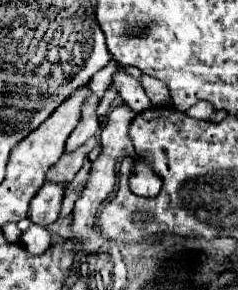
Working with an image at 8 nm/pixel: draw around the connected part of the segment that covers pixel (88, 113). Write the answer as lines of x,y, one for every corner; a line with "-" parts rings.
90,94
84,102
82,108
82,118
78,122
78,126
72,130
72,134
66,140
66,148
64,152
74,152
74,148
80,148
88,138
96,136
98,132
98,116
96,116
96,108
98,108
98,98
94,94

